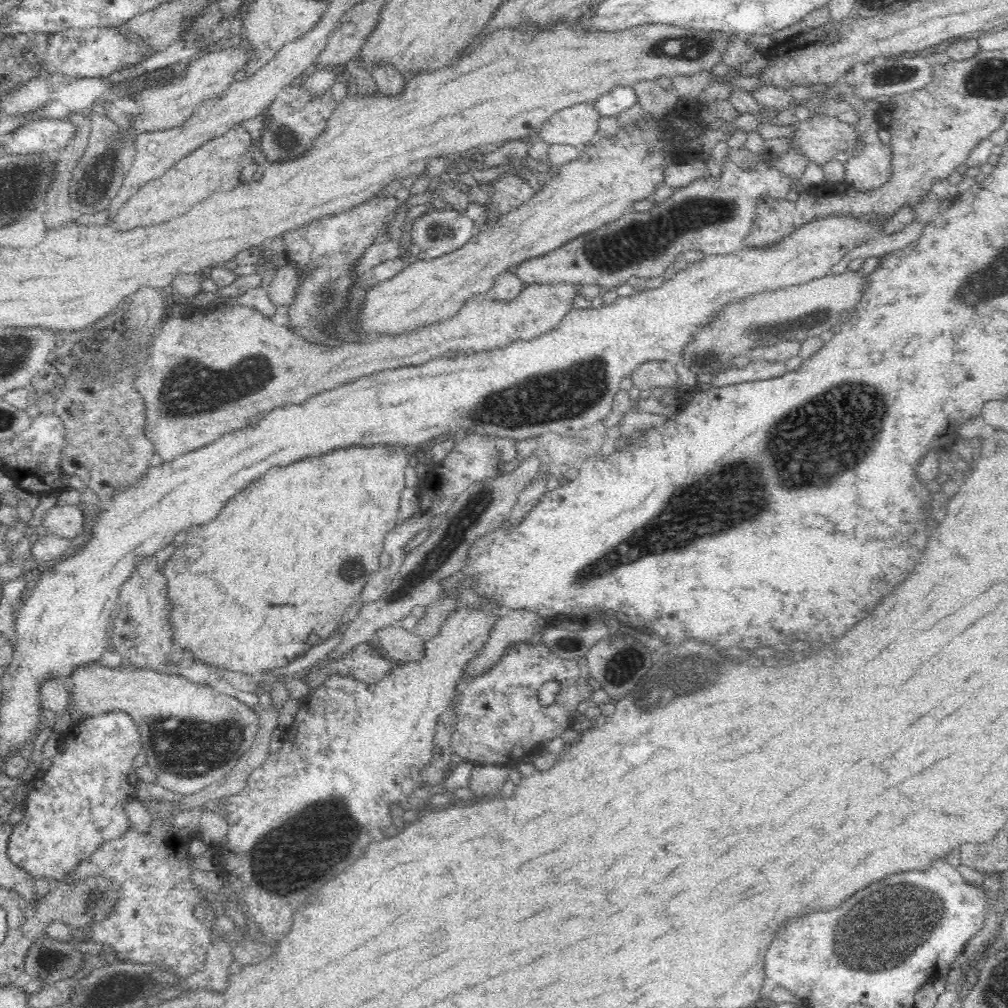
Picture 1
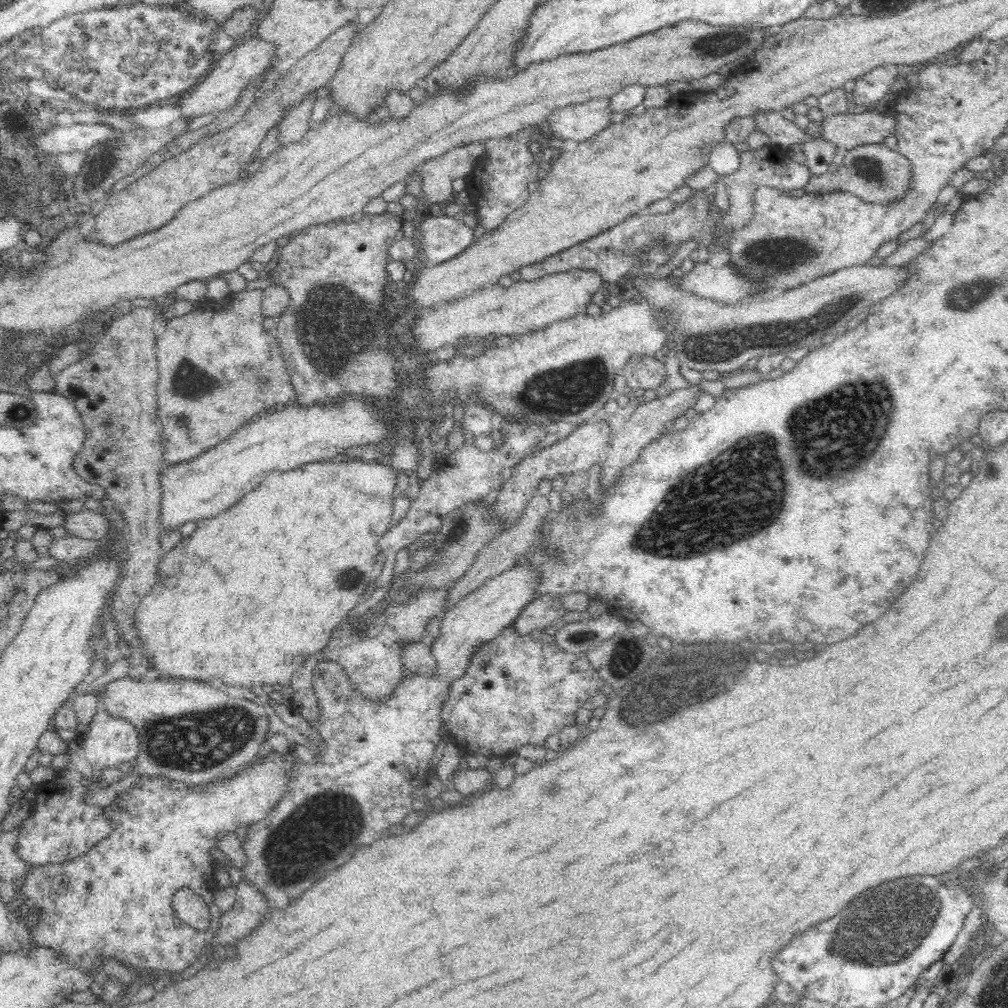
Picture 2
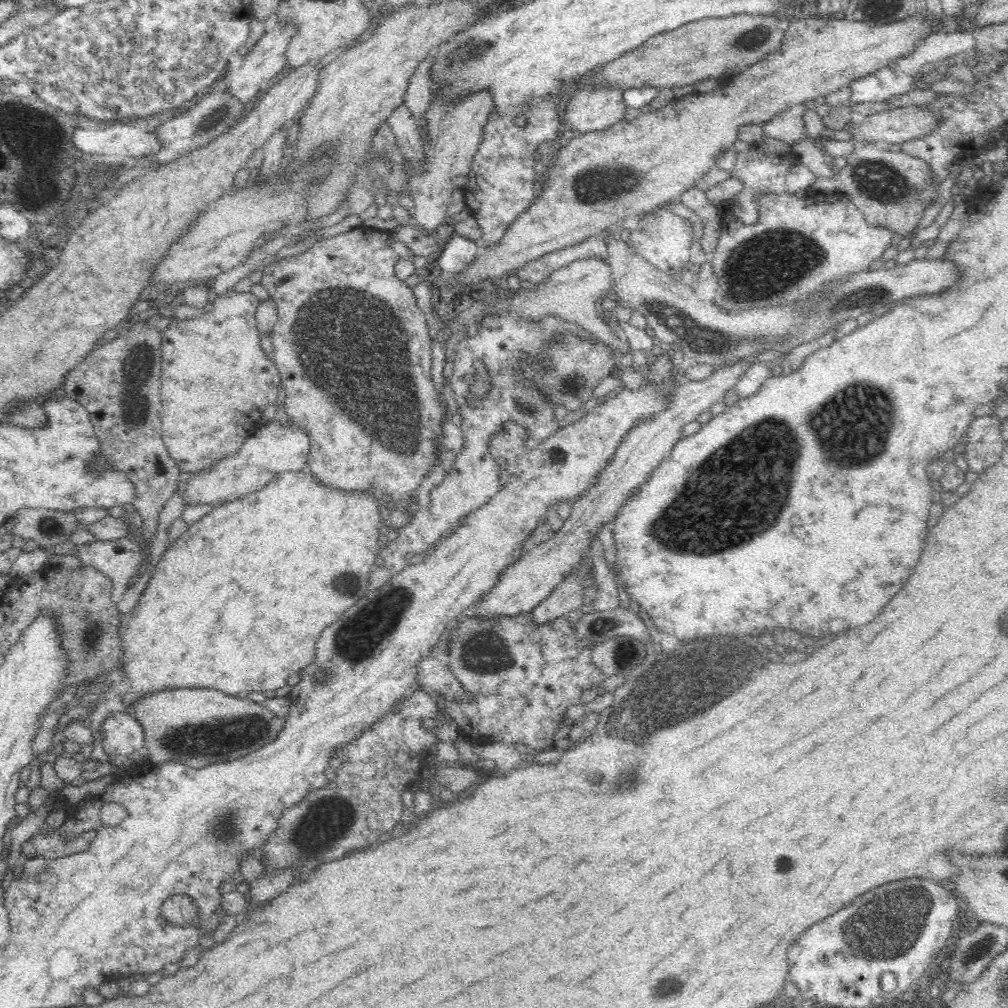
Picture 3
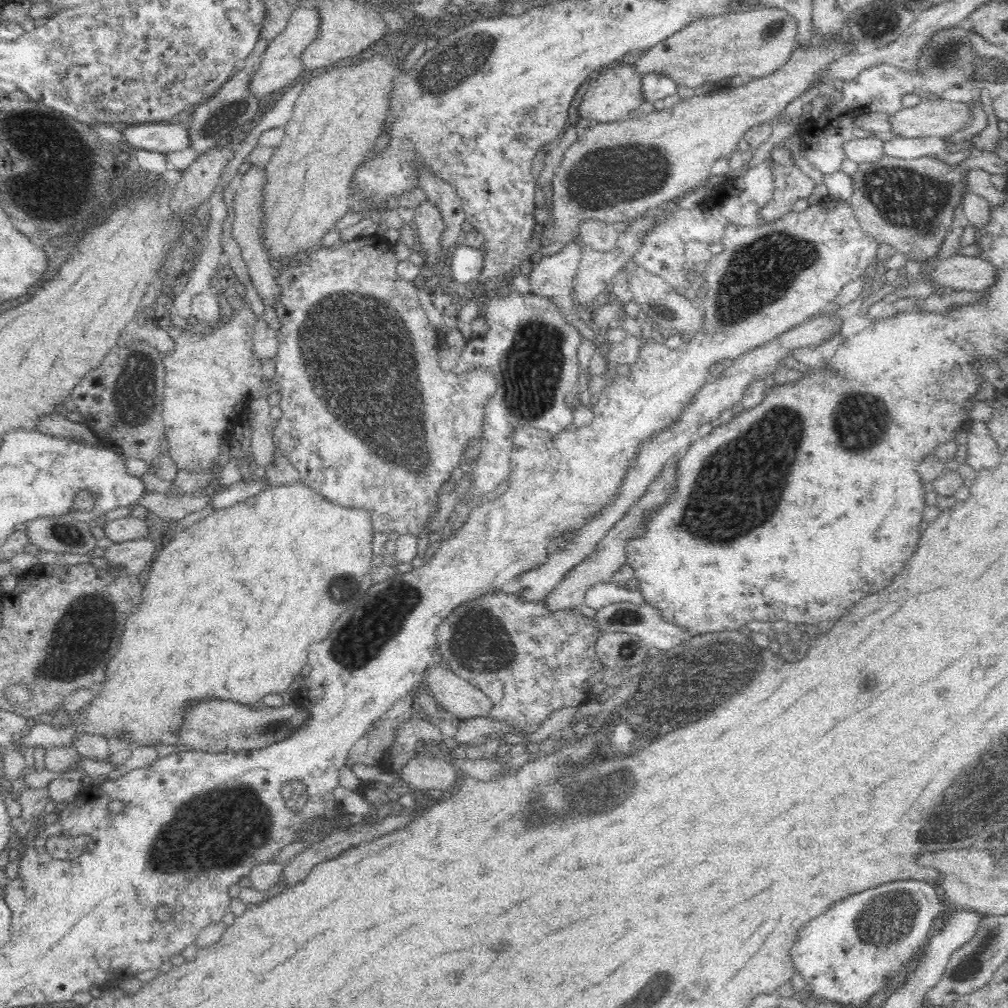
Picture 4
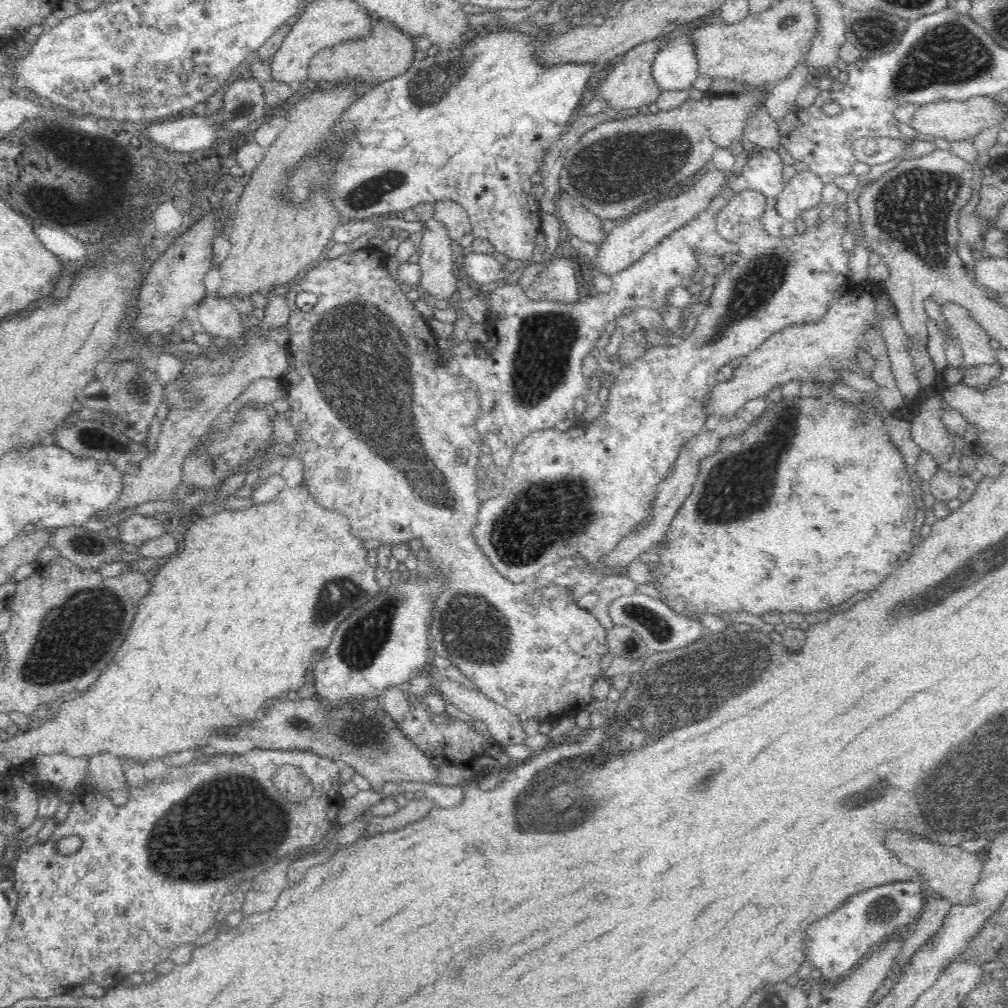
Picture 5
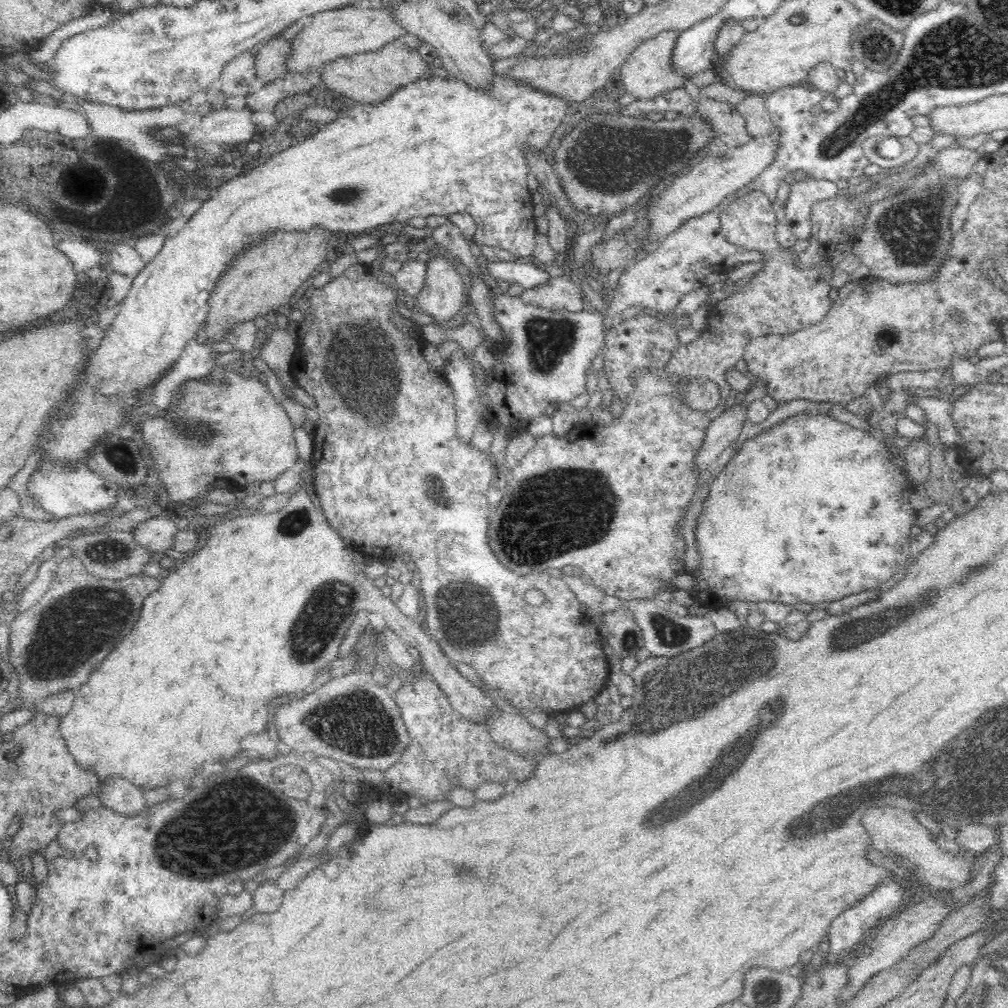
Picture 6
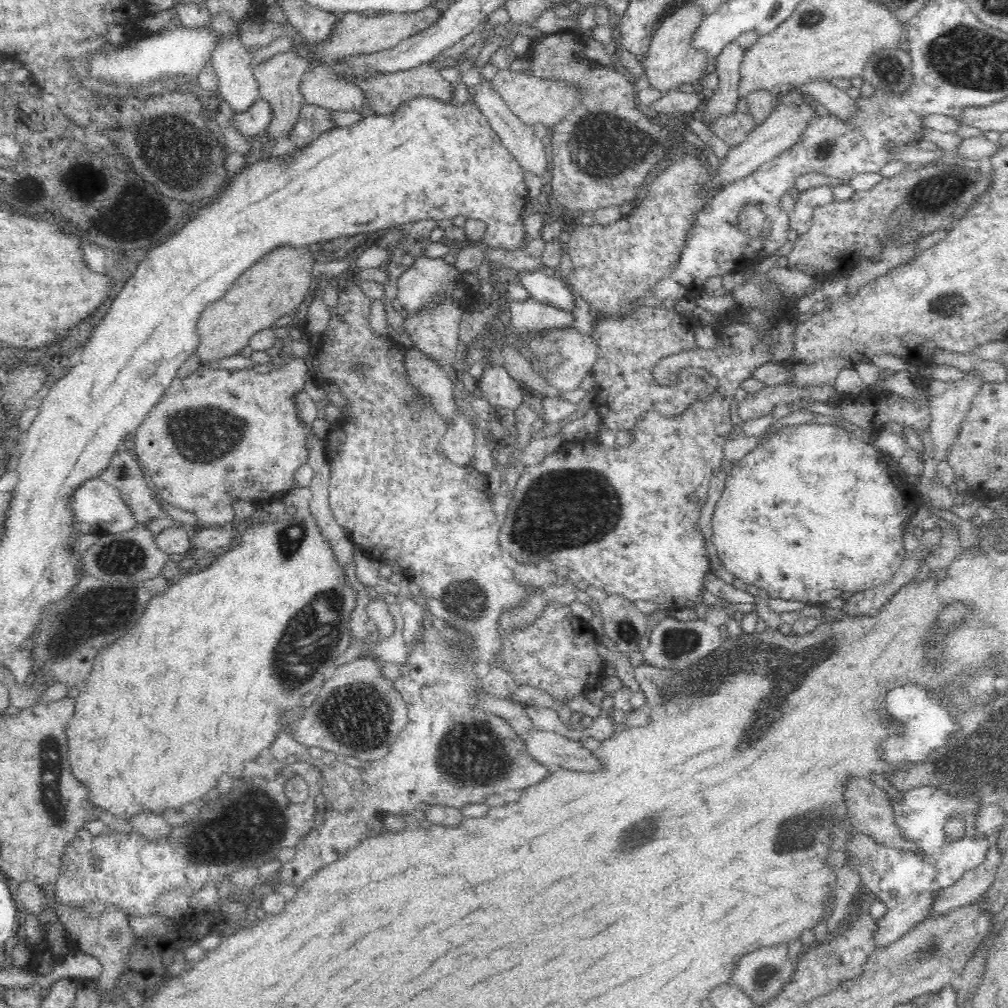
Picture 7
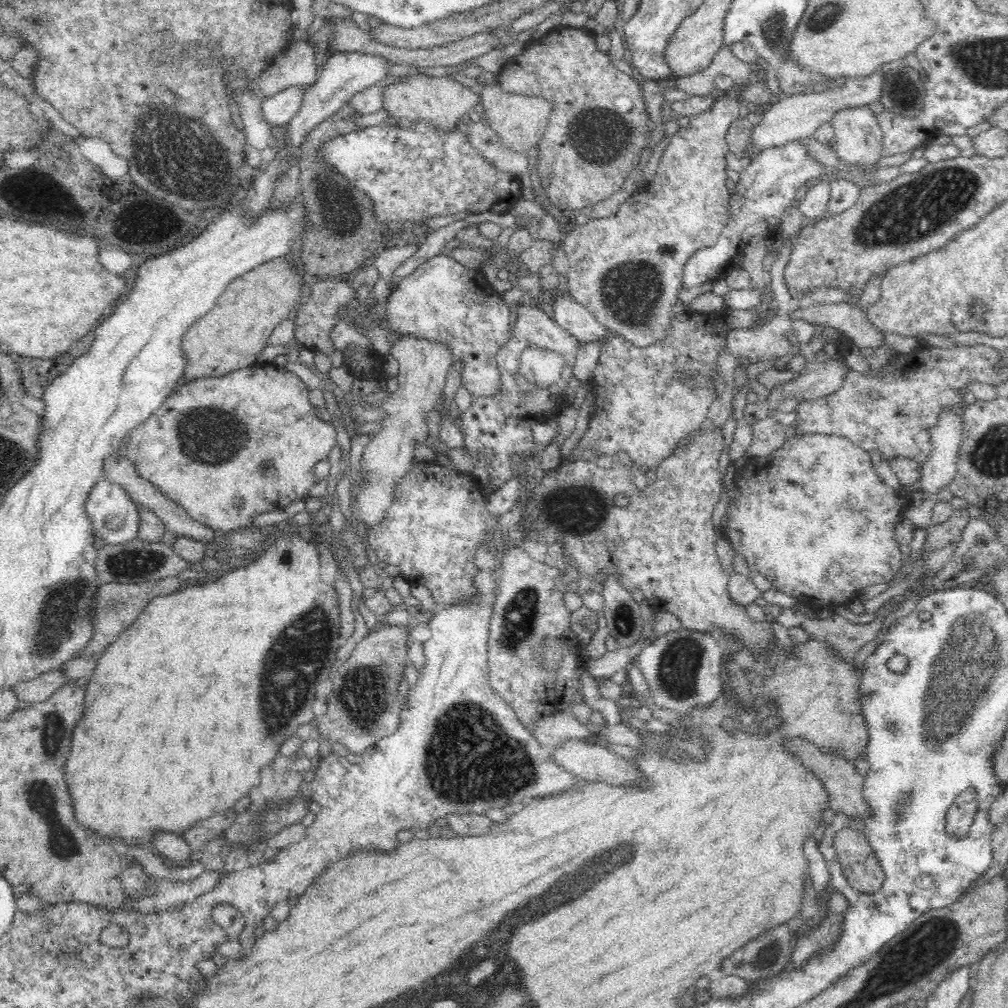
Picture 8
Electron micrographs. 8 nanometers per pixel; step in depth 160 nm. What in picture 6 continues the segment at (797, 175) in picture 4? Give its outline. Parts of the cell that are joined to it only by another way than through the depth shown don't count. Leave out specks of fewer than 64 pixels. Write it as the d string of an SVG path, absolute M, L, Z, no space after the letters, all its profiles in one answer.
M807 176L795 181L785 203L785 221L800 240L811 236L811 208L815 202L837 196L837 184L832 181Z

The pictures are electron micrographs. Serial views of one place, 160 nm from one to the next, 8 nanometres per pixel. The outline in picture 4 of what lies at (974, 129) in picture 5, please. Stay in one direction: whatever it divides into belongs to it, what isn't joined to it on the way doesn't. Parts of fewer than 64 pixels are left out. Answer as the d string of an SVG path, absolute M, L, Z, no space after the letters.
M923 99L916 106L903 108L888 115L891 132L898 137L922 138L939 136L944 139L962 130L972 114L969 103L947 99Z

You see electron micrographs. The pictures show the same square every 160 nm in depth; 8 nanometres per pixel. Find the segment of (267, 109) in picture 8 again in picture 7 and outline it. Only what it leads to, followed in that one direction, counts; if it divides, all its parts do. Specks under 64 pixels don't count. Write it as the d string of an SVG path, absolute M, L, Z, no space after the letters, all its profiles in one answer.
M259 98L246 110L235 112L232 124L245 137L255 137L269 127L272 117L273 112L270 103Z

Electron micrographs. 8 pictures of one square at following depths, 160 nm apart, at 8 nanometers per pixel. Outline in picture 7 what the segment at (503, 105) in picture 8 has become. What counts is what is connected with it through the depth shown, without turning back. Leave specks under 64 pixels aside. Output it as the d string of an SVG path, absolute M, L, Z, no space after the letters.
M510 67L500 69L491 81L492 87L498 91L510 110L530 126L538 124L538 122L546 126L554 126L568 112L572 112L572 106L580 104L580 100L582 100L580 91L562 79L538 78L532 73L510 70Z

